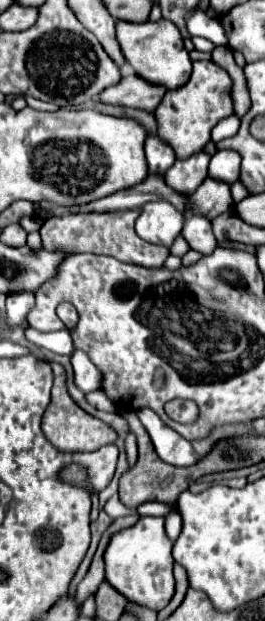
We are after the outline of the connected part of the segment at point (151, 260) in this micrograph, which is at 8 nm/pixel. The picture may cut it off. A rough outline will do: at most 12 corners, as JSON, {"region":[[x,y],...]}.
{"region":[[137,209],[77,213],[77,253],[147,269],[169,249],[135,233]]}

